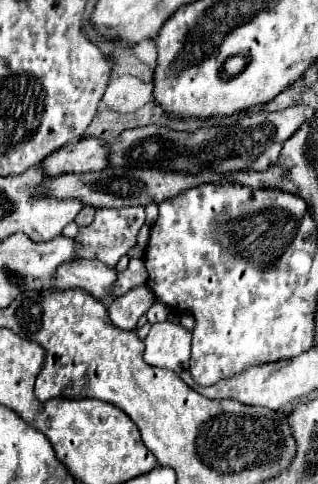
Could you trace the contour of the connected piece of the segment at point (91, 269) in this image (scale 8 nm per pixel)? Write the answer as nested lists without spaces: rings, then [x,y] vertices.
[[[77,259],[77,263],[65,263],[65,267],[57,267],[57,287],[59,289],[85,289],[93,297],[103,299],[109,295],[113,281],[115,281],[115,271],[101,265],[93,263],[93,259]]]

